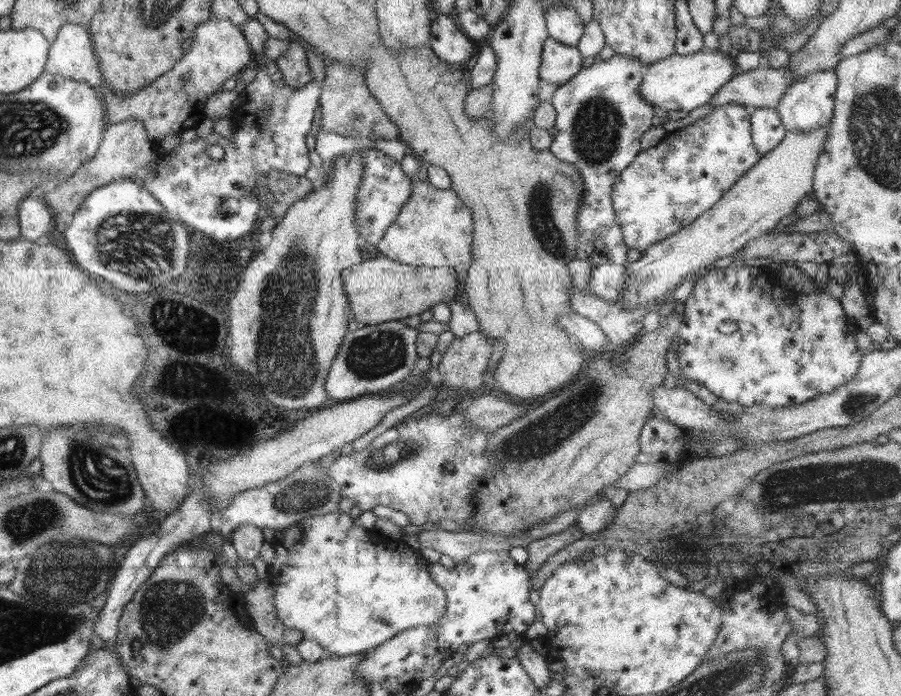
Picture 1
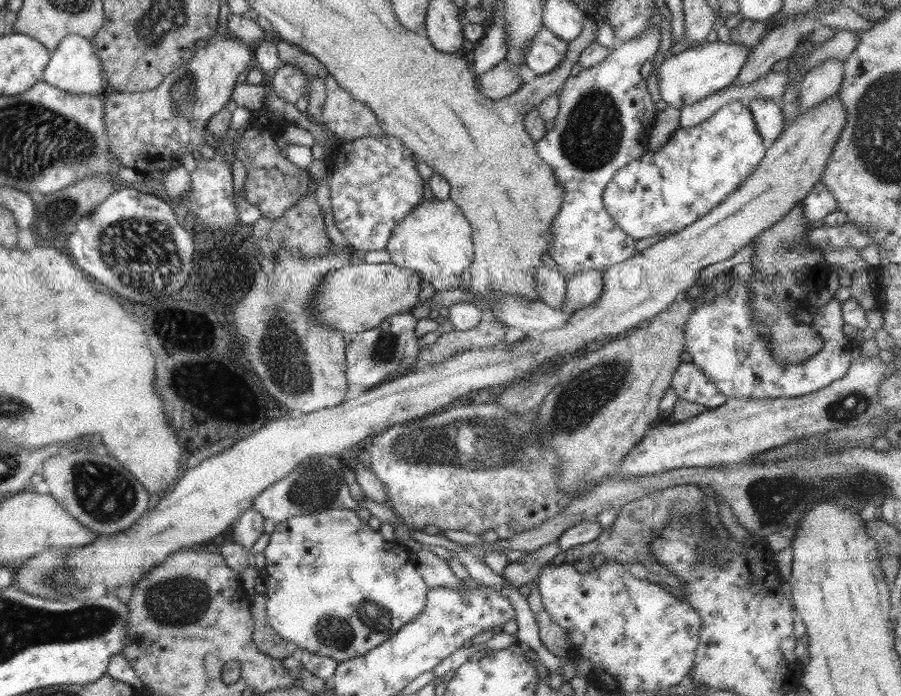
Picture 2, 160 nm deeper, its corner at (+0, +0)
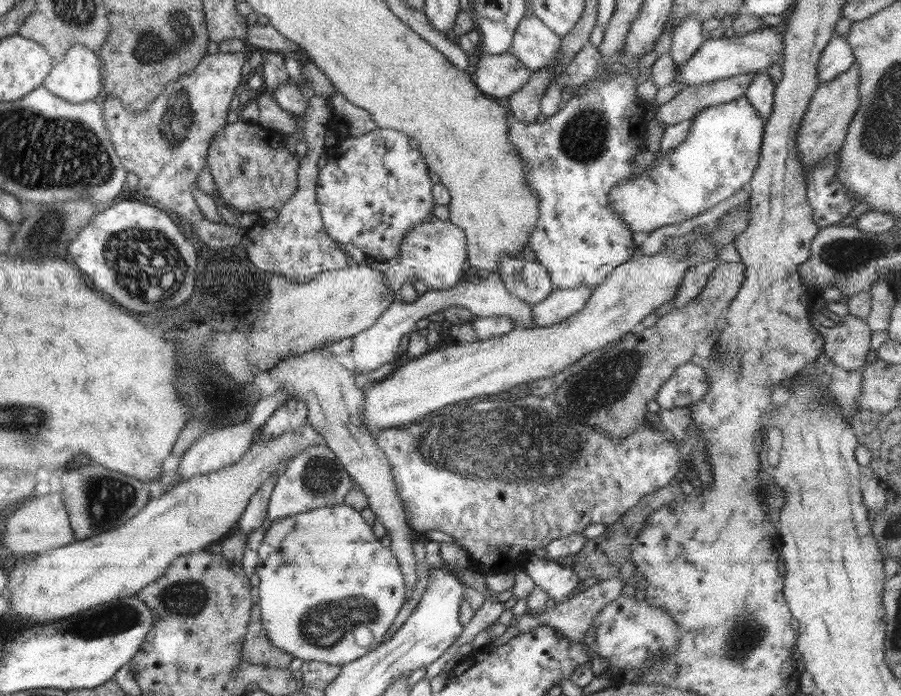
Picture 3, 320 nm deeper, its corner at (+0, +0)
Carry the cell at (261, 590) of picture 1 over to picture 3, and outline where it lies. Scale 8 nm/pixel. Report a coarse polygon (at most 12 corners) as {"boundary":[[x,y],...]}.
{"boundary":[[258,604],[242,646],[252,664],[289,668],[295,658],[270,643]]}

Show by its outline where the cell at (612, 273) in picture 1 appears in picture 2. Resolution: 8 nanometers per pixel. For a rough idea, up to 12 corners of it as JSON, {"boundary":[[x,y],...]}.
{"boundary":[[588,270],[565,280],[564,312],[600,298],[603,271]]}

